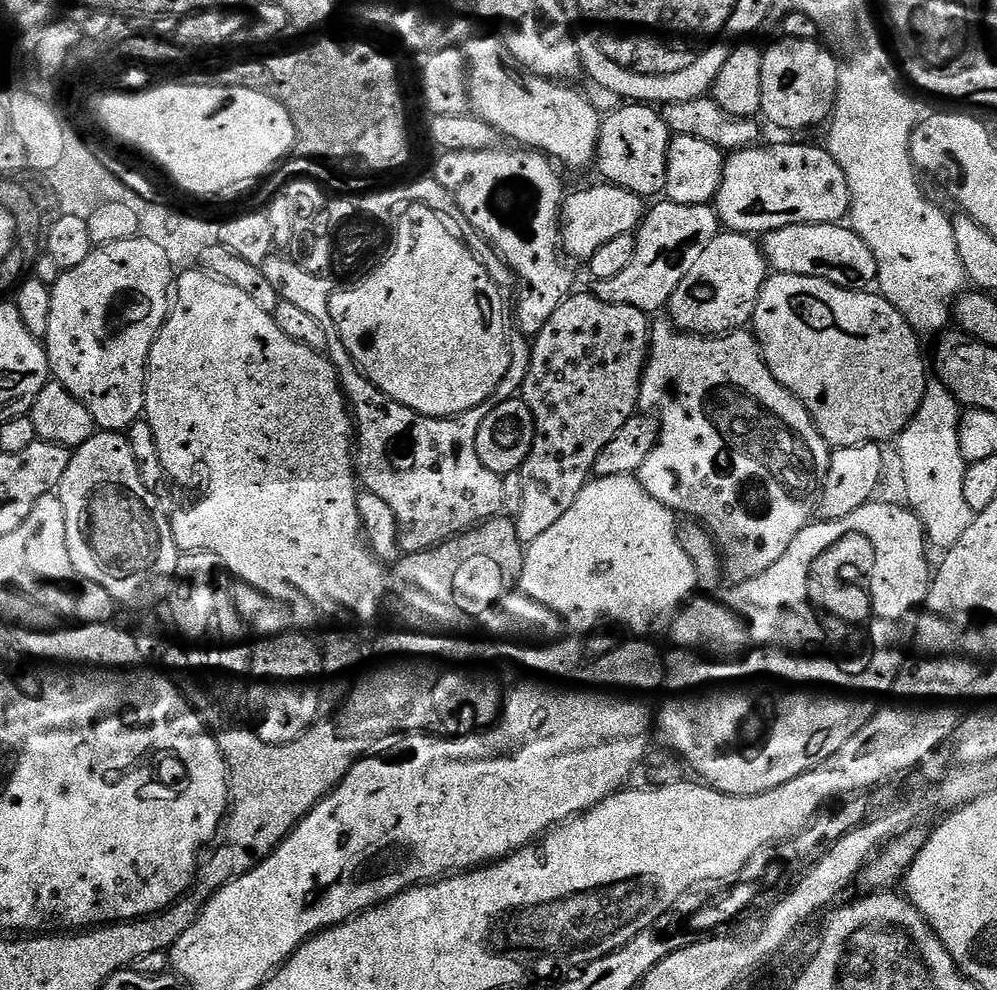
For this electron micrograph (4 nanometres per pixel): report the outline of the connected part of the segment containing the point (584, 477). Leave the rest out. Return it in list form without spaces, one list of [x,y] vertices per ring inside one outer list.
[[[577,291],[567,296],[548,316],[542,330],[531,341],[532,357],[530,368],[524,379],[522,398],[534,414],[536,437],[526,462],[520,467],[520,513],[514,516],[521,544],[534,542],[570,506],[574,498],[593,479],[592,471],[598,454],[626,426],[631,416],[637,415],[640,402],[640,383],[644,367],[648,364],[650,347],[650,316],[634,306],[618,306],[614,302],[602,302],[591,291]]]

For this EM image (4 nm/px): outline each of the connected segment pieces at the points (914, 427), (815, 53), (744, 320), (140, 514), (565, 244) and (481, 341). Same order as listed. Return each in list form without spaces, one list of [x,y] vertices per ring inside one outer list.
[[[929,383],[920,409],[894,441],[896,456],[900,459],[900,476],[904,479],[903,499],[924,523],[924,535],[933,549],[952,548],[954,542],[958,542],[958,538],[970,530],[978,515],[970,510],[962,491],[968,464],[958,446],[961,415],[962,405],[956,395],[945,384]]]
[[[784,38],[781,41],[773,48],[763,49],[760,112],[776,128],[812,128],[815,124],[823,125],[836,106],[840,60],[816,40]]]
[[[724,230],[702,250],[690,274],[678,282],[678,290],[674,290],[666,309],[680,331],[719,338],[751,325],[758,294],[770,275],[763,247],[752,240],[755,239],[749,233]]]
[[[100,430],[75,449],[70,466],[66,466],[66,474],[62,474],[58,495],[66,514],[66,550],[70,552],[70,562],[74,562],[79,579],[98,582],[117,605],[136,604],[147,592],[169,587],[176,575],[178,549],[171,535],[166,534],[165,529],[163,532],[159,522],[152,517],[152,508],[148,505],[150,495],[142,484],[127,435]]]
[[[607,182],[599,183],[593,188],[584,188],[573,196],[571,193],[560,209],[562,248],[573,261],[586,262],[592,257],[594,250],[606,246],[610,238],[618,238],[618,234],[627,232],[635,233],[646,215],[645,197],[635,196],[632,192],[624,188],[615,188]]]
[[[409,203],[407,207],[403,209],[405,211],[400,216],[400,221],[396,224],[396,236],[394,232],[394,239],[390,244],[390,251],[385,255],[383,262],[377,264],[375,268],[372,269],[371,272],[359,277],[355,282],[349,283],[352,284],[349,288],[340,288],[337,287],[335,291],[333,291],[332,297],[330,298],[329,306],[330,306],[330,318],[334,318],[334,322],[336,323],[336,329],[338,330],[338,334],[342,338],[342,342],[346,346],[346,350],[350,350],[350,354],[354,358],[354,362],[358,367],[360,367],[360,371],[367,376],[370,382],[374,382],[374,386],[378,386],[378,390],[382,390],[386,393],[390,398],[394,398],[394,402],[398,402],[402,406],[406,406],[410,410],[414,410],[418,414],[422,414],[423,416],[457,416],[458,414],[462,414],[466,410],[470,410],[474,406],[478,406],[482,402],[486,402],[491,398],[494,394],[494,390],[498,386],[498,382],[502,382],[502,378],[506,378],[506,374],[508,373],[508,367],[510,366],[510,358],[512,357],[512,353],[510,351],[510,336],[509,333],[504,333],[504,300],[500,297],[500,288],[498,285],[492,281],[492,276],[487,272],[486,269],[483,268],[482,265],[479,264],[478,261],[472,257],[472,252],[467,247],[469,246],[465,241],[459,240],[458,238],[454,238],[453,235],[447,232],[445,224],[439,218],[439,213],[434,211],[430,206],[426,204],[419,203]]]

